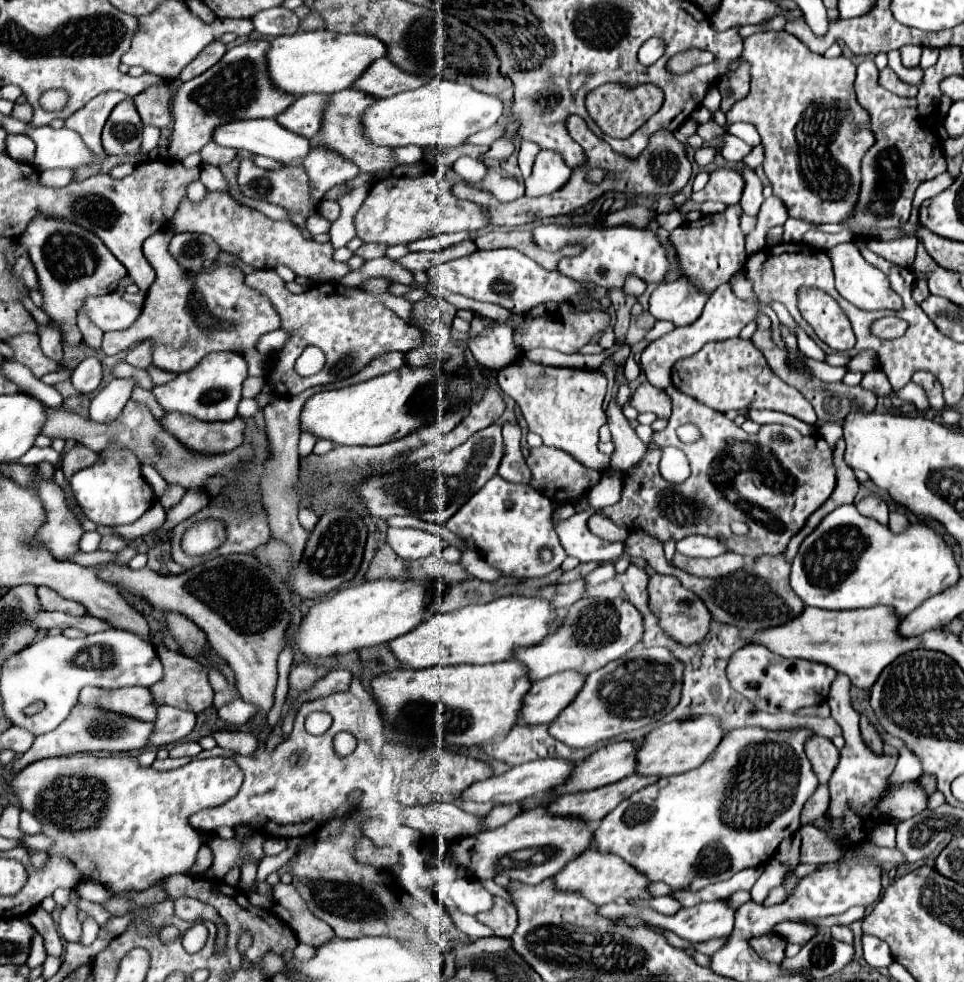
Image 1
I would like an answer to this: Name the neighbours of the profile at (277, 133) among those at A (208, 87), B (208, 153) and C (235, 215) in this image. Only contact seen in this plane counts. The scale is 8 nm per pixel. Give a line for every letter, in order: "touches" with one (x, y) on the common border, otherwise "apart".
A: touches (239, 119)
B: touches (224, 146)
C: apart

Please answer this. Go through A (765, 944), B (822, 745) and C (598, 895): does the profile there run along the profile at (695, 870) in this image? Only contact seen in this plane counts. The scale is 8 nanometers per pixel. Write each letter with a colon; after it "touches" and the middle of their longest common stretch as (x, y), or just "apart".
A: apart
B: touches (809, 761)
C: touches (624, 861)

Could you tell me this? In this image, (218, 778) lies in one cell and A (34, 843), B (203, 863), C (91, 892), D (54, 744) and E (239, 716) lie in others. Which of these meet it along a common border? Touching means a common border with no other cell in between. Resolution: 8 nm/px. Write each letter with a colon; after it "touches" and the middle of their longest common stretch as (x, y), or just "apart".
A: touches (49, 838)
B: touches (196, 858)
C: touches (94, 881)
D: touches (49, 757)
E: apart

